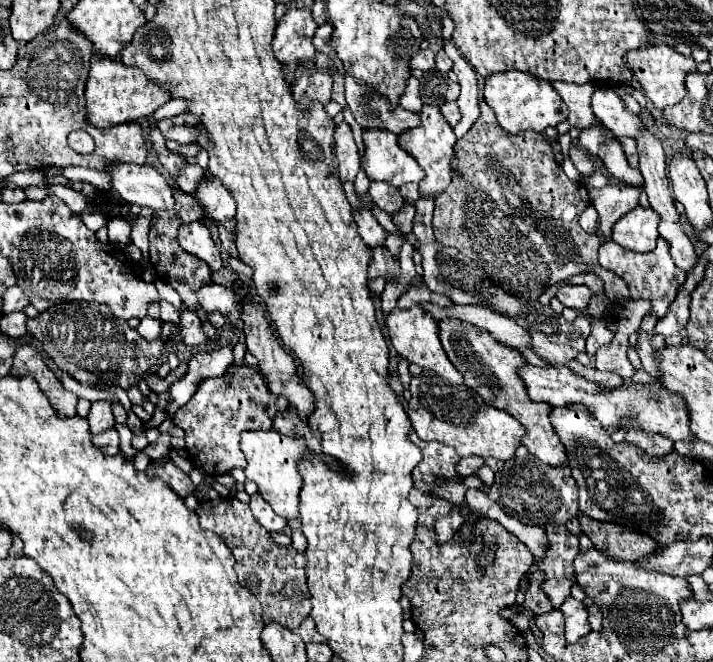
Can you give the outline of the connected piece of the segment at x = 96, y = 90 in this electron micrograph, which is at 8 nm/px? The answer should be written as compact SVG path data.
M93 58L89 78L85 84L85 102L87 102L87 124L97 128L113 128L125 122L137 122L139 118L151 116L159 106L169 102L171 96L165 88L149 82L145 74L135 66L125 66L119 60L99 62Z

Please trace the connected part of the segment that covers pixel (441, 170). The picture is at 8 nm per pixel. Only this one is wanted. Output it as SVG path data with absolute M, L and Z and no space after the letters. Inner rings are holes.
M423 106L423 110L421 110L421 124L417 128L405 130L401 134L401 146L405 146L409 150L409 154L413 154L413 158L421 164L421 168L427 174L423 178L423 182L419 184L419 194L423 198L437 196L451 184L451 160L455 158L455 150L453 150L455 134L453 134L453 128L443 118L443 114L439 112L439 108Z

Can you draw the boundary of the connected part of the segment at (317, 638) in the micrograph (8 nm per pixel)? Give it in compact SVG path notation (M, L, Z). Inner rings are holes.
M309 616L309 618L305 618L305 620L301 622L301 626L299 626L295 632L303 638L303 642L325 642L325 638L317 632L315 622L313 622L313 618L311 618L311 616Z

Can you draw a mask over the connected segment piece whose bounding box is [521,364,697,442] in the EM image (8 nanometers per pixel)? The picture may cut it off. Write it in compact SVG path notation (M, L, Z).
M525 366L521 370L521 378L527 386L527 392L531 400L535 402L547 402L551 406L571 406L581 404L585 406L605 430L617 430L623 428L623 424L637 424L647 434L661 434L673 442L693 442L697 440L695 434L689 430L689 408L685 406L683 398L677 398L677 394L669 394L669 390L661 382L651 384L629 384L619 388L609 386L597 386L581 376L577 376L567 366Z

